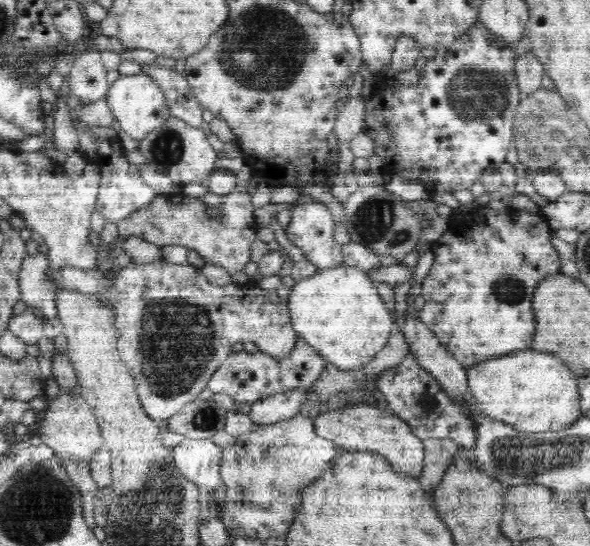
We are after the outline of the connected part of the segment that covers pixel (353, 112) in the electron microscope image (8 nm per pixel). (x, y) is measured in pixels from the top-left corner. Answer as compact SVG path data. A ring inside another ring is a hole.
M363 95L359 98L349 97L346 101L344 109L338 113L335 123L334 135L340 143L351 143L352 138L362 132L362 125L364 123L364 113L366 109L366 102L369 95Z

